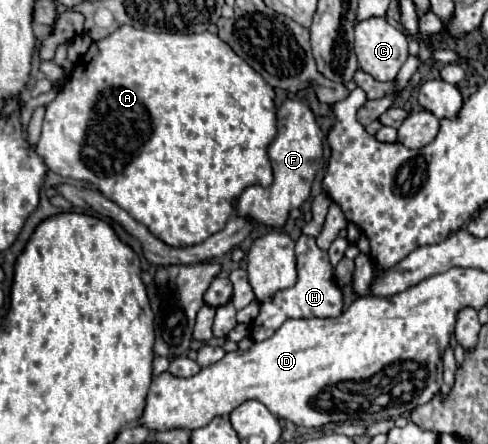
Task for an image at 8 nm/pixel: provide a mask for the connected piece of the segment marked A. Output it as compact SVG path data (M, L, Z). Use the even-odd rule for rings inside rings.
M119 26L111 36L93 42L83 58L77 60L69 80L63 90L47 104L43 118L41 138L37 142L37 154L43 158L45 166L63 178L83 180L99 188L109 200L127 210L139 224L145 224L159 240L169 246L195 246L205 242L211 234L225 228L225 222L233 214L235 202L247 186L271 186L273 172L267 158L267 146L275 138L275 92L243 58L237 58L229 44L225 44L217 34L165 34L165 32L145 32L133 26Z

